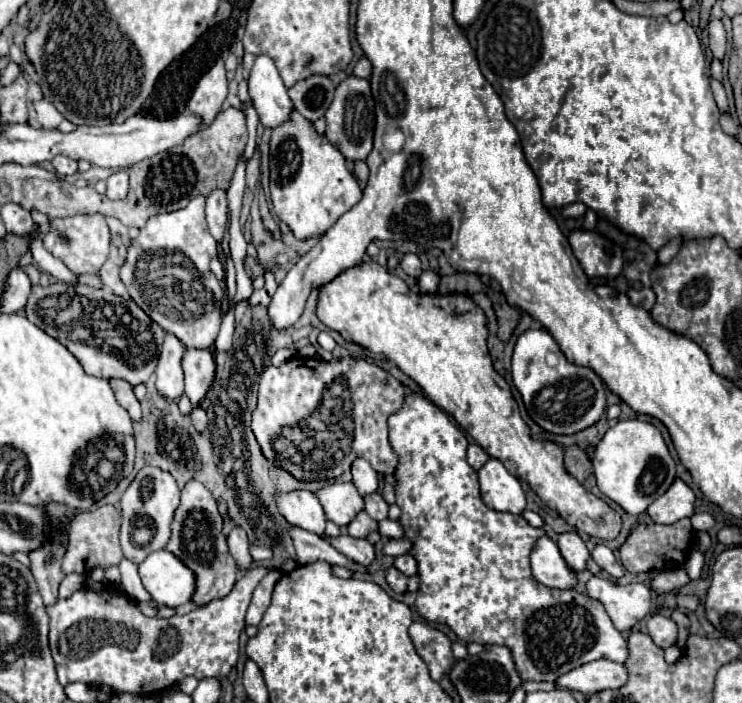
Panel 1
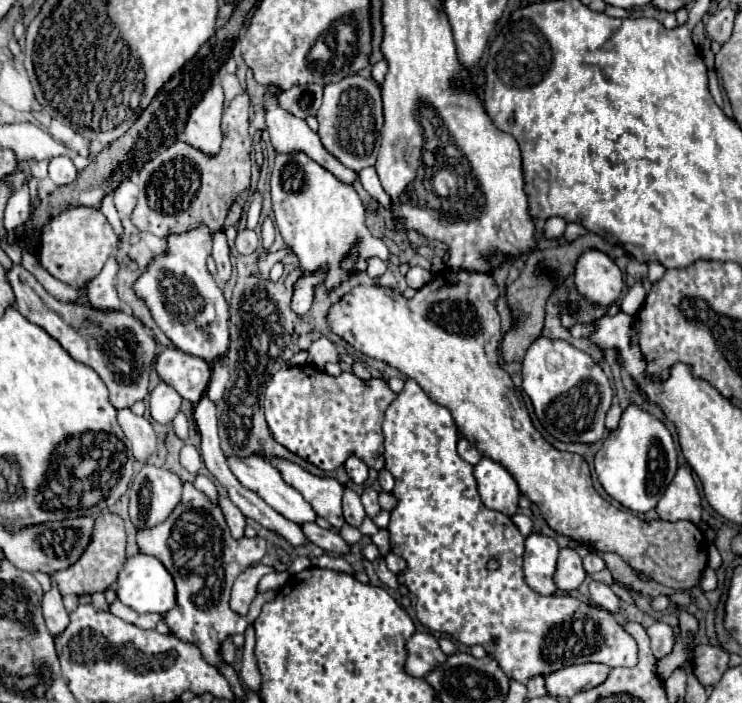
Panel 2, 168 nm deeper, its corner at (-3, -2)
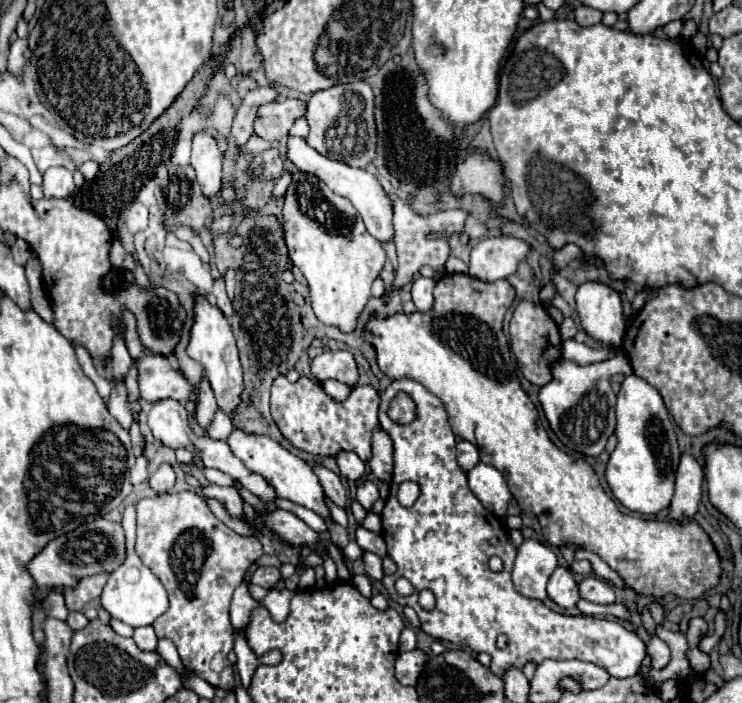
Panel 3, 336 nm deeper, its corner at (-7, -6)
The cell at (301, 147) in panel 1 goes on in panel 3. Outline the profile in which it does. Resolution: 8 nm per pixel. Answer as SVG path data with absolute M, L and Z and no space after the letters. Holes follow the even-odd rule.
M296 170L292 174L292 182L284 196L284 234L286 246L290 252L290 260L298 266L308 282L310 300L314 314L330 326L340 328L342 332L350 332L356 326L358 314L364 310L370 298L372 280L380 274L386 252L372 234L368 234L360 214L356 208L346 200L328 190L320 178L308 172ZM324 204L328 204L340 224L350 222L350 226L326 226L326 220L316 220L316 214L326 214Z

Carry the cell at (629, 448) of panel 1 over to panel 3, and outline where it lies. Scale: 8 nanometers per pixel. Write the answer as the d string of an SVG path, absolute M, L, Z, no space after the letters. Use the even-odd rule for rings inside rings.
M626 376L616 404L618 446L606 464L606 482L614 498L632 512L646 516L668 508L674 492L674 476L680 462L680 450L668 410L656 388L638 376Z

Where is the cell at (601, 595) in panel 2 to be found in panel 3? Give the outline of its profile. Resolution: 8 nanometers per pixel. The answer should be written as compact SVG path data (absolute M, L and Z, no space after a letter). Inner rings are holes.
M584 578L580 584L580 596L588 602L596 602L596 604L614 604L614 590L610 584L606 584L600 578Z

